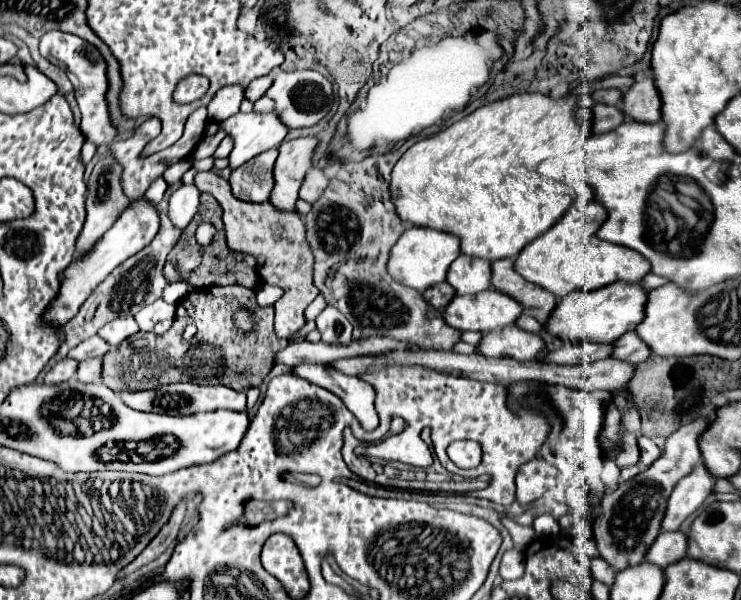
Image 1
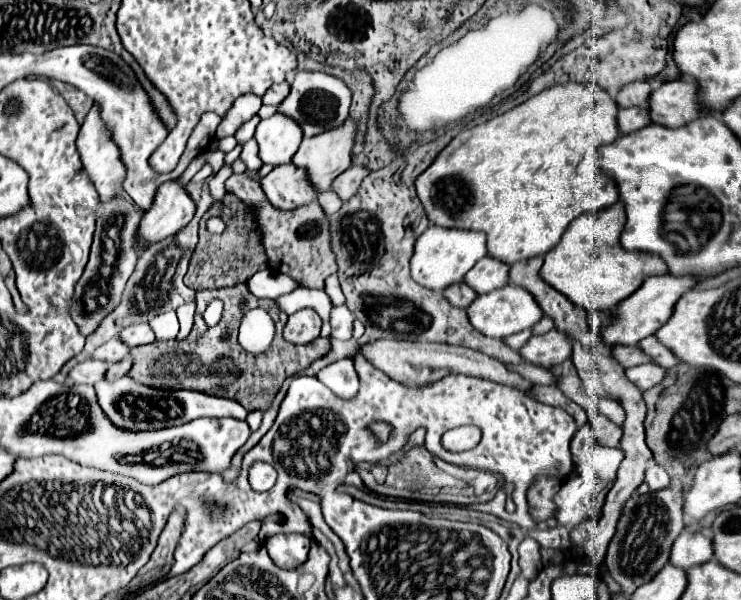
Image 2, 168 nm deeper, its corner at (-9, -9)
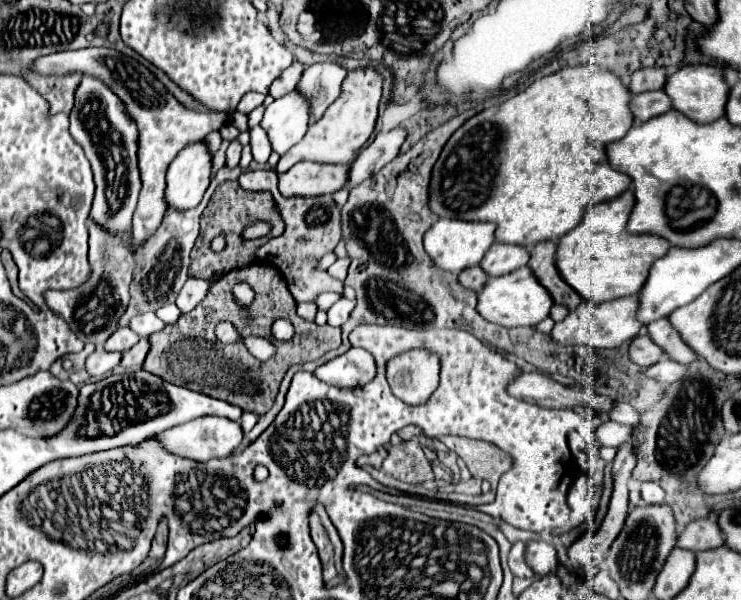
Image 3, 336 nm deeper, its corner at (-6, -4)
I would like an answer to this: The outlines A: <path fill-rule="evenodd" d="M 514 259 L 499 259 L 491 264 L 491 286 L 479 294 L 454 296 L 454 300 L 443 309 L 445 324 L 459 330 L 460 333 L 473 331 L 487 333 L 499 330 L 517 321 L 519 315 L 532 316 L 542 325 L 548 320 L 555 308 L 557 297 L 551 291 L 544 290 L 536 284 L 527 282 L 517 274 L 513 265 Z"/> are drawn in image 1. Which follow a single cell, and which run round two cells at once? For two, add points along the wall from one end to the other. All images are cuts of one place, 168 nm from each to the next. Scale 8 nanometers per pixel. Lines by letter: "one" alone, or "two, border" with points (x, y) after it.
A: two, border (490, 288), (510, 296), (520, 305), (522, 312)

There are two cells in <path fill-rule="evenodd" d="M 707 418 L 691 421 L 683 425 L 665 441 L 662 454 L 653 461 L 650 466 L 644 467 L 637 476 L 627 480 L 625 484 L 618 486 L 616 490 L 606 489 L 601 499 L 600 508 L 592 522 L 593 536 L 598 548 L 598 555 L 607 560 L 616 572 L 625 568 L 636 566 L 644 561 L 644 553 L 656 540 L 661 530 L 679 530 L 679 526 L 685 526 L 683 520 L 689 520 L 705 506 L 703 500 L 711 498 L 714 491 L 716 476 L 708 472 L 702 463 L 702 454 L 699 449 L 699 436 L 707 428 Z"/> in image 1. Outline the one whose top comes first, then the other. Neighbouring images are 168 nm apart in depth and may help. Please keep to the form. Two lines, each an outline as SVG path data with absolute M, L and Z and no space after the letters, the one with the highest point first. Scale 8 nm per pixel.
M707 418L683 425L665 441L662 454L650 466L644 467L637 476L618 486L616 490L606 489L600 508L592 522L593 536L598 555L607 560L616 572L636 566L644 561L644 553L656 540L669 496L674 486L684 476L691 474L696 465L702 463L699 436L707 428Z
M699 463L691 474L679 480L660 520L661 530L679 530L679 526L685 526L683 520L693 518L705 506L703 500L707 496L711 498L716 478L708 472L704 463Z

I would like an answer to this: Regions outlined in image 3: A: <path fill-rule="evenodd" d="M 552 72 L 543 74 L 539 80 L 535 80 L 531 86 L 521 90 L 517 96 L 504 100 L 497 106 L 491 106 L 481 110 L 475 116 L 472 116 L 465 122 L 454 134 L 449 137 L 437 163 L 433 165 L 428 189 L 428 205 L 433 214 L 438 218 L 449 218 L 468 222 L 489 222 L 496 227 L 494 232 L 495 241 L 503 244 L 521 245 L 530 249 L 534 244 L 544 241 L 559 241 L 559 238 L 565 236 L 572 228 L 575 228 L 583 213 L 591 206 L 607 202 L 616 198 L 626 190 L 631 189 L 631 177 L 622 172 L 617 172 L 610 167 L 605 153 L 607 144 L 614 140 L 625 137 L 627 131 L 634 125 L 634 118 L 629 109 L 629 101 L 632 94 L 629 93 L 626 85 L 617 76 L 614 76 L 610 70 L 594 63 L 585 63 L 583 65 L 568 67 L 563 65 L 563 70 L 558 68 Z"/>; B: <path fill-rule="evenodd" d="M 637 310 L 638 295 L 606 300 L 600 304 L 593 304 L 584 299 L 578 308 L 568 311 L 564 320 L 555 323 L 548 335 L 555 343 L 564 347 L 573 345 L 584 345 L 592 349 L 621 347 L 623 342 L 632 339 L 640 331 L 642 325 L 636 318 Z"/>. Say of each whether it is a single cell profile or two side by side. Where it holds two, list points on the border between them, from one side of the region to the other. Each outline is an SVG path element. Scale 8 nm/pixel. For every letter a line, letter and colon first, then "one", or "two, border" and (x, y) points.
A: one
B: one

